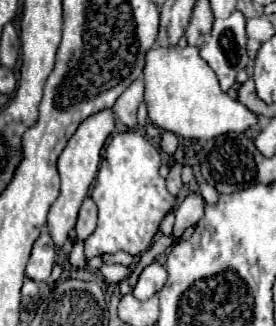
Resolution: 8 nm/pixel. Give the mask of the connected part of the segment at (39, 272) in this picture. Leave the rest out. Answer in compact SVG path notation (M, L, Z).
M42 231L32 247L32 255L26 265L26 277L34 281L46 281L54 267L54 257L56 257L56 247L48 231Z

